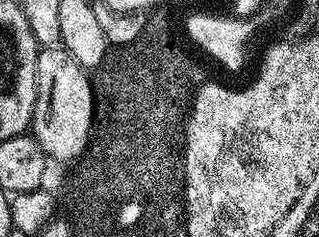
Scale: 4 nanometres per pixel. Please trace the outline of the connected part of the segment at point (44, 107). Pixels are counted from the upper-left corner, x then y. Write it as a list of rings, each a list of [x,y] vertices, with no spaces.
[[[58,44],[40,48],[37,59],[37,91],[35,92],[35,110],[31,116],[30,132],[35,142],[42,147],[52,162],[74,162],[87,150],[87,141],[91,138],[91,115],[95,111],[95,98],[91,96],[92,78],[88,70],[83,69],[68,55],[66,49]]]

